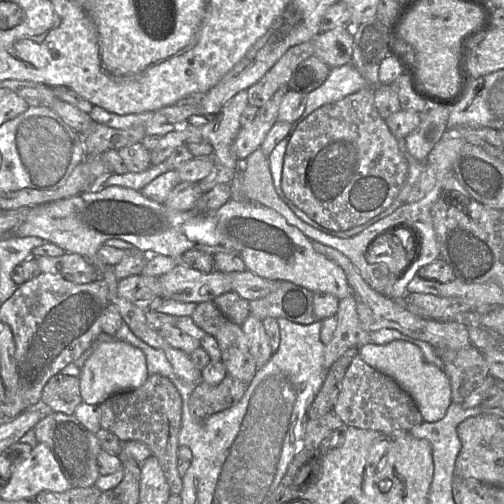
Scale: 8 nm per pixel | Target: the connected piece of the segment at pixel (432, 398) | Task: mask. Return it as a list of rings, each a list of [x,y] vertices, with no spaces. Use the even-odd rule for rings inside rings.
[[[393,340],[381,345],[368,342],[358,350],[364,362],[393,378],[413,398],[425,422],[436,422],[444,417],[452,402],[450,381],[444,370],[425,359],[416,344],[406,340]]]

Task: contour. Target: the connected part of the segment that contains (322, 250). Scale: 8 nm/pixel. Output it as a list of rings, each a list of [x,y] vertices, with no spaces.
[[[311,240],[311,244],[317,253],[322,254],[328,259],[332,260],[344,271],[347,281],[351,287],[351,294],[353,294],[355,298],[359,319],[364,329],[368,332],[374,332],[382,328],[396,329],[412,338],[420,339],[429,343],[435,349],[462,349],[471,344],[466,324],[453,320],[439,321],[427,319],[413,314],[400,302],[396,302],[391,298],[385,297],[372,289],[362,278],[349,258],[347,258],[340,251],[314,240]]]

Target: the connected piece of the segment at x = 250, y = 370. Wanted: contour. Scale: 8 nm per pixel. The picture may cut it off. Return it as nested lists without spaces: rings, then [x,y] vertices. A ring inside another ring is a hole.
[[[209,301],[197,303],[190,318],[216,340],[227,375],[249,385],[257,368],[241,326],[229,321]]]

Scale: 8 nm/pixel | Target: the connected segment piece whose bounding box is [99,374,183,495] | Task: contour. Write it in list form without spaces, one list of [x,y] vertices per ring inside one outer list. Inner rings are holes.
[[[148,375],[144,384],[127,392],[111,395],[99,405],[100,428],[114,433],[121,442],[140,441],[151,450],[164,473],[172,494],[179,495],[183,483],[177,470],[178,434],[182,399],[172,382],[161,375]]]

